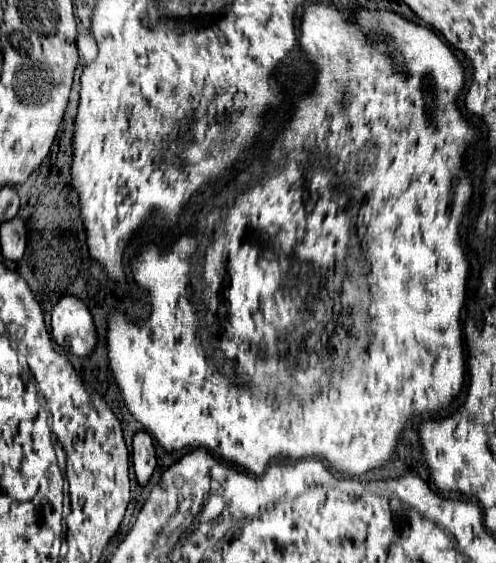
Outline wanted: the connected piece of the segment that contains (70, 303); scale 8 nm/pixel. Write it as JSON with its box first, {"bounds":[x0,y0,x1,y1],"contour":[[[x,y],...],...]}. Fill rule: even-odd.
{"bounds":[51,297,97,355],"contour":[[[61,297],[51,311],[53,339],[75,355],[89,355],[97,343],[93,317],[77,297]]]}

